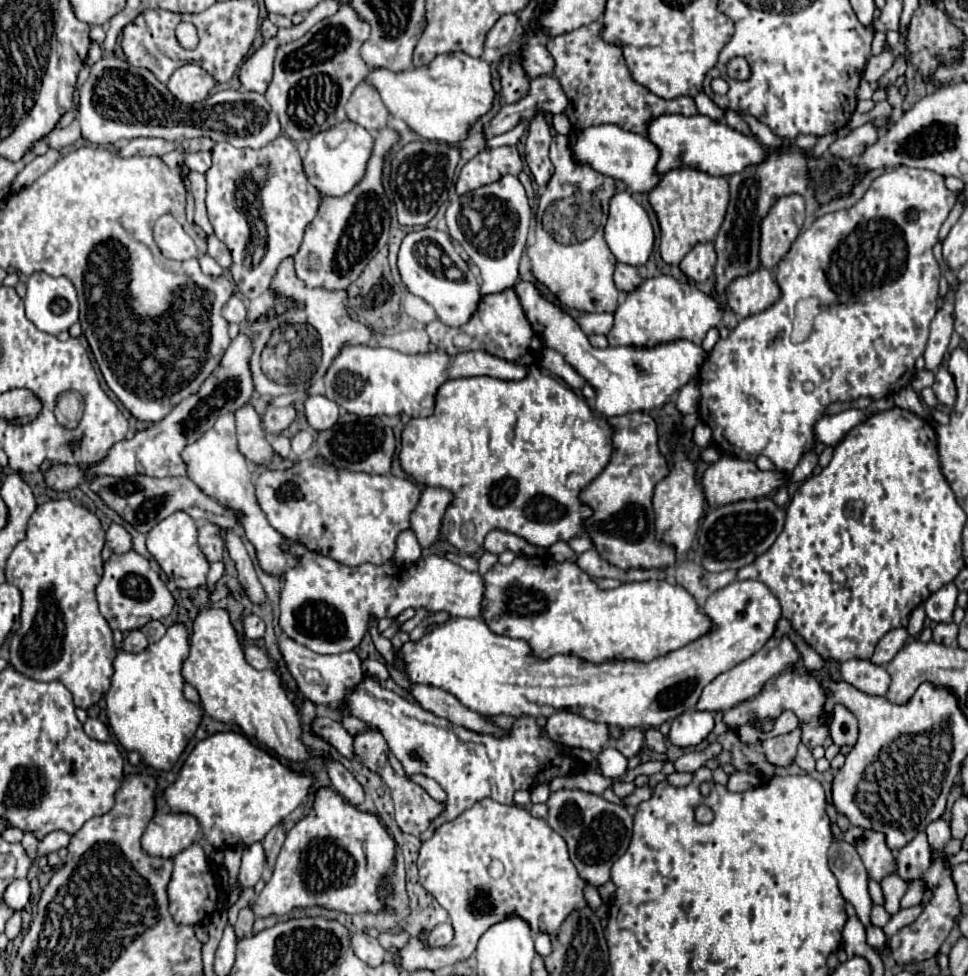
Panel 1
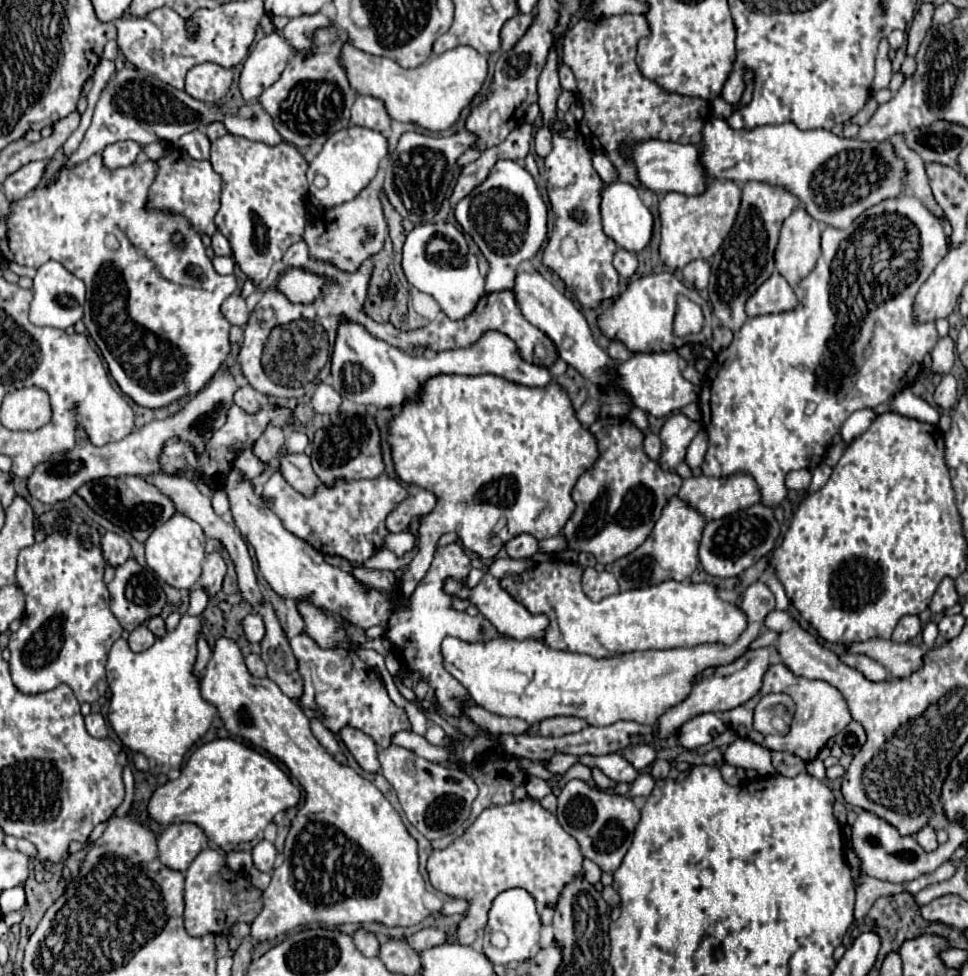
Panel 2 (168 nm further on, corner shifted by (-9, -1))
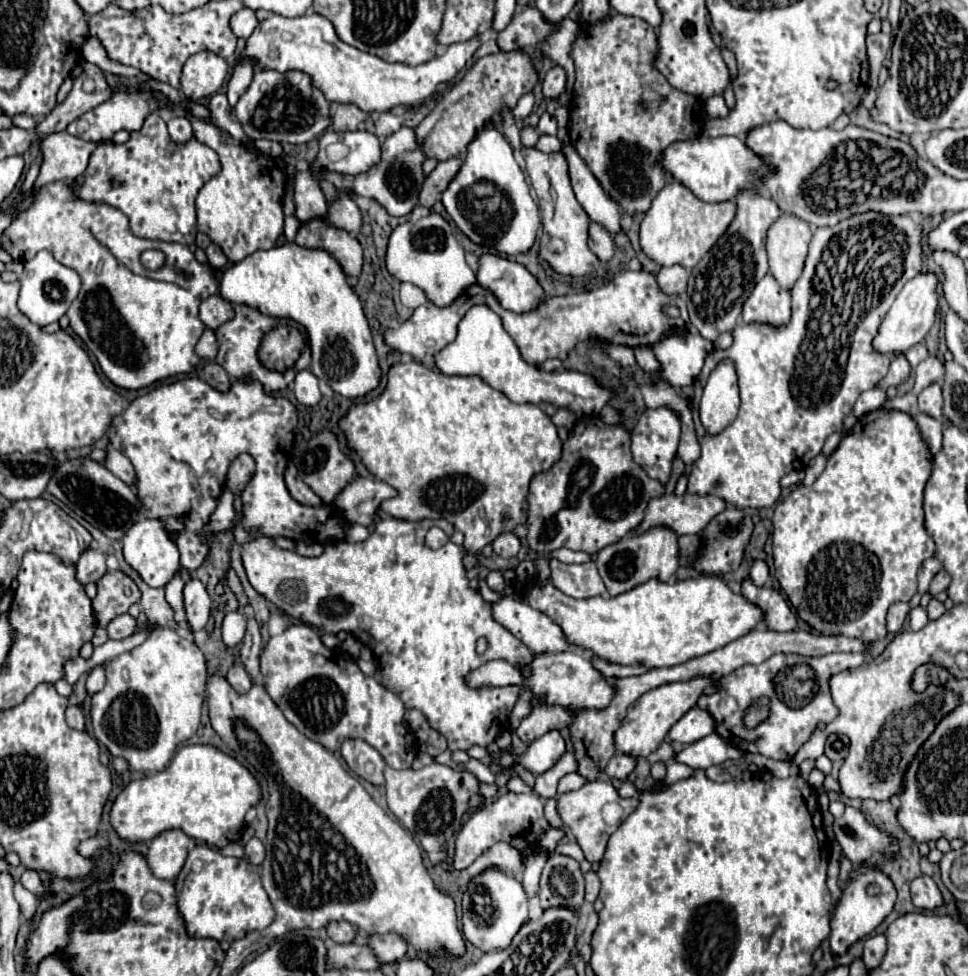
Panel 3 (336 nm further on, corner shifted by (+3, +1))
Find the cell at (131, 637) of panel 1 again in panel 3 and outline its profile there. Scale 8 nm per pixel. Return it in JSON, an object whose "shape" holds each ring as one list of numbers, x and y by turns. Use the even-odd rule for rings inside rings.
{"shape":[[125,613,125,615,115,617,115,621,111,621,111,625,107,625,107,635,109,635,109,639,125,639,125,637,133,635,135,629,137,629,135,619,129,613]]}

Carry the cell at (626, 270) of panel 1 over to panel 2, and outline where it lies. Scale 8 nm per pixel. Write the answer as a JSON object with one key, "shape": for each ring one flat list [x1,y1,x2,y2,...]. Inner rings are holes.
{"shape":[[619,249,619,251,615,253,613,265,615,265,617,273,619,273,623,279,629,279,629,277,637,271,637,267,639,267,637,255,635,255,635,253,629,253,629,251,625,251,625,249]]}

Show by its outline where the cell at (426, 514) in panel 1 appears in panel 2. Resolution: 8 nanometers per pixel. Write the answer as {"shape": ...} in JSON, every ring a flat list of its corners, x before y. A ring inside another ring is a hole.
{"shape":[[417,489,409,499,405,499,389,517,387,517,387,529,393,533,403,531,409,523,419,521,423,515,429,515,435,509,435,495,427,489]]}

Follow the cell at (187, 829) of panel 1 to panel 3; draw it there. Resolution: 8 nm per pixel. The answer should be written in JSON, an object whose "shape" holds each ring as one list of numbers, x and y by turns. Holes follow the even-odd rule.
{"shape":[[171,829,171,831,163,831,159,837,155,837,153,841,149,841,149,853,147,853,147,863,153,871,155,877,159,879,167,879,167,881,175,881,175,877,179,875,187,851,196,846,196,841,187,837,183,831,179,829]]}

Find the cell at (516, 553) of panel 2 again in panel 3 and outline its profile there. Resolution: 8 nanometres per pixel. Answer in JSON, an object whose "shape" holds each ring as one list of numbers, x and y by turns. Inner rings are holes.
{"shape":[[509,531,501,533,501,535,493,541,493,551,495,551,495,555,505,557,505,559,515,557,515,555,519,553,519,537,513,535,513,533,509,533]]}

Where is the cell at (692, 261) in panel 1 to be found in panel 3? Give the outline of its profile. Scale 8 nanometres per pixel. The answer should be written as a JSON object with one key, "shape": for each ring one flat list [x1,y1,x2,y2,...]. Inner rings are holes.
{"shape":[[681,265,661,267,661,271,655,277,657,277,659,289,663,289,663,293,667,293,667,295,679,295,679,297,685,295,689,273]]}

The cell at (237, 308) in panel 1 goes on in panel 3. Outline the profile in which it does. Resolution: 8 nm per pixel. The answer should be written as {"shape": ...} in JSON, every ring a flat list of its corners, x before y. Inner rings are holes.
{"shape":[[211,295,207,297,201,307,199,307,199,319,205,323,205,327,209,329,217,329,219,325,223,325,225,321,229,321,233,317,233,307,231,303,227,303,225,299,221,299,219,295]]}

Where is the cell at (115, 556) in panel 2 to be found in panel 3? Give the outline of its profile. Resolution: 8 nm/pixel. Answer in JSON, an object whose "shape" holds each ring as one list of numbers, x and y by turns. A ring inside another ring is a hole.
{"shape":[[93,547,87,549,77,563,77,581,81,585,87,585,87,583,95,583,103,575,105,575,105,557,103,557,103,553,93,549]]}

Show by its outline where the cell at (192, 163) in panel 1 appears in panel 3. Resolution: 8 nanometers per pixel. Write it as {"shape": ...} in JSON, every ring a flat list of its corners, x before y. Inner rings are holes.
{"shape":[[175,115,167,121,169,125,169,133,177,143,185,143,193,137,193,129,191,129,191,121,185,115]]}

